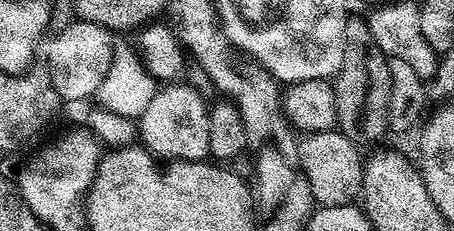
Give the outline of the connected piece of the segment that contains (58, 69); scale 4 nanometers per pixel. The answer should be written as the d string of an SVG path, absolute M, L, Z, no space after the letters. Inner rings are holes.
M72 21L72 24L53 41L52 48L48 51L46 70L61 100L88 98L91 100L97 94L112 65L114 54L112 39L113 32L107 31L105 27Z

